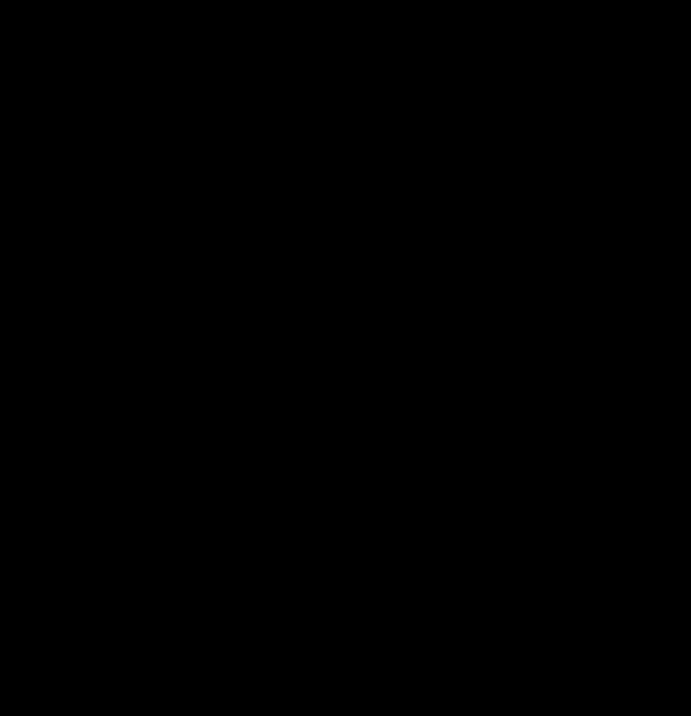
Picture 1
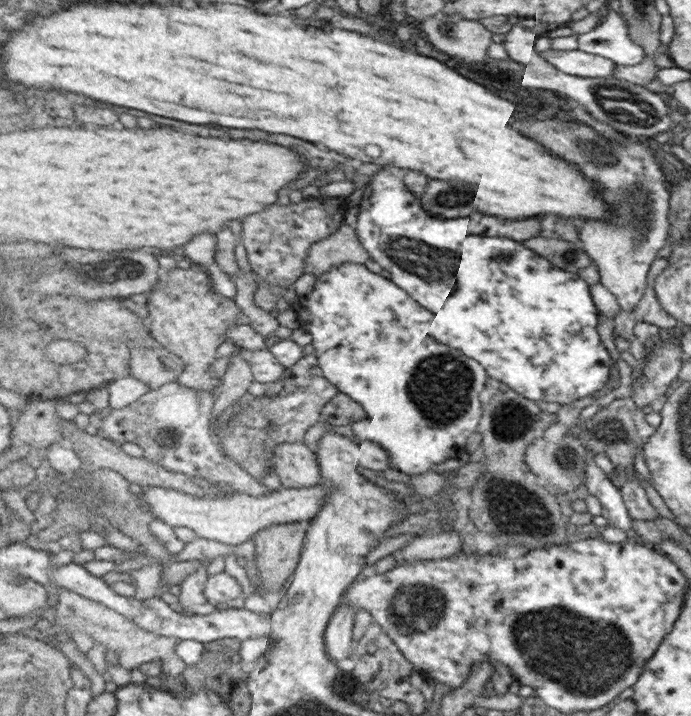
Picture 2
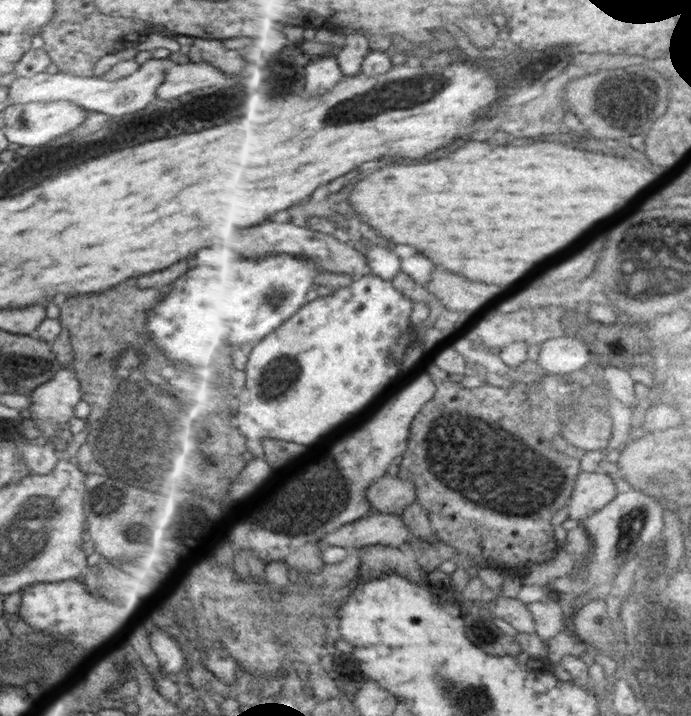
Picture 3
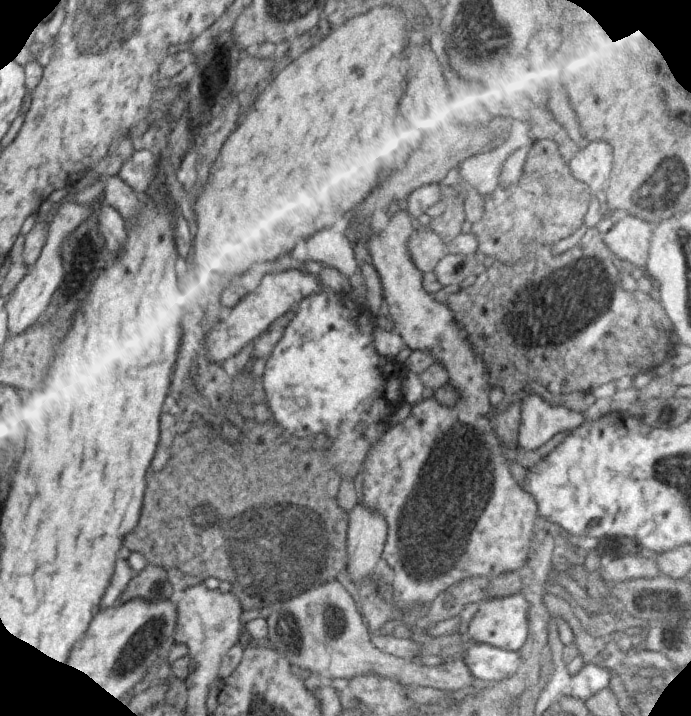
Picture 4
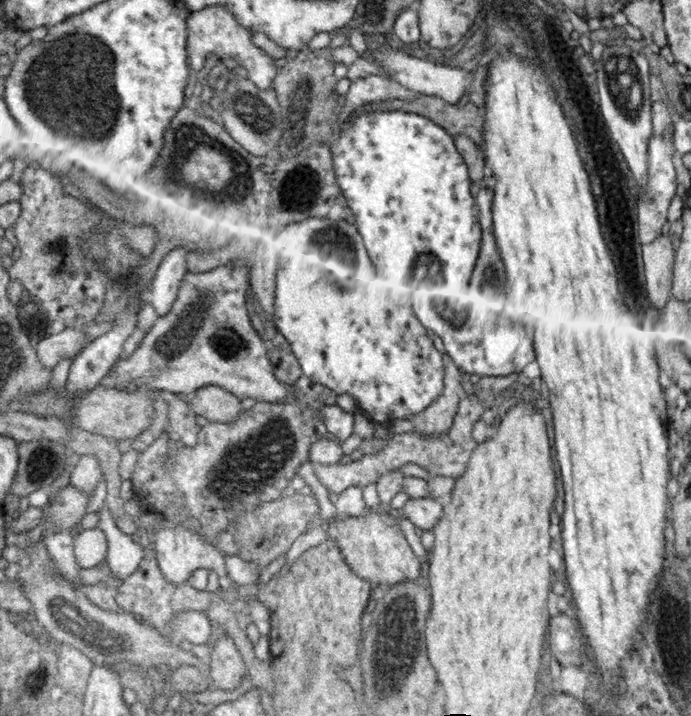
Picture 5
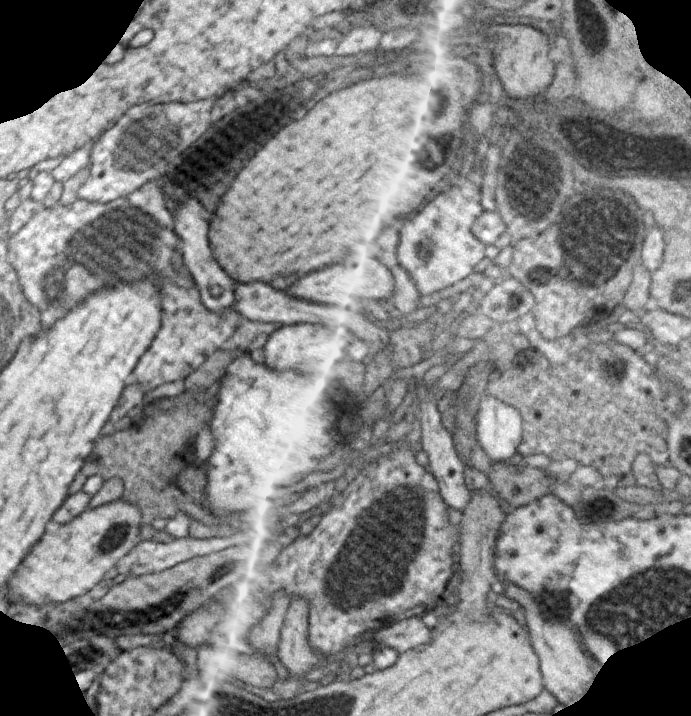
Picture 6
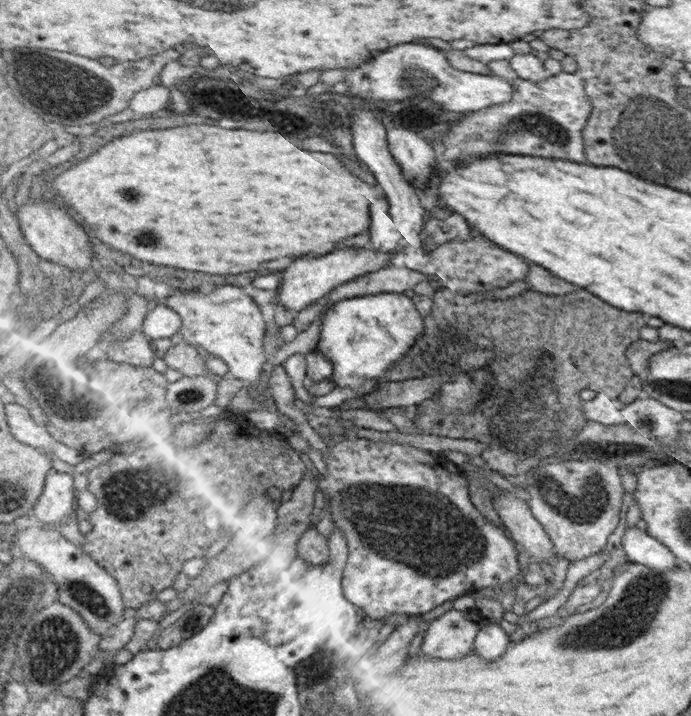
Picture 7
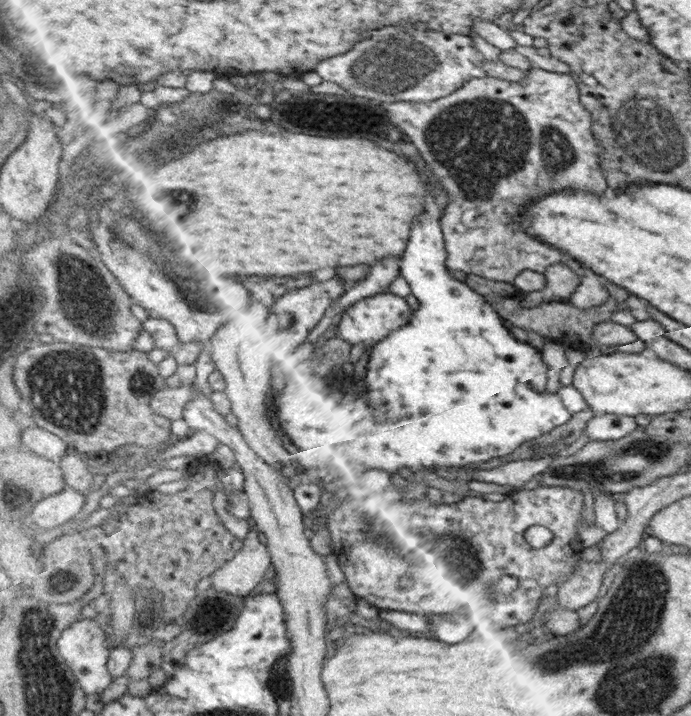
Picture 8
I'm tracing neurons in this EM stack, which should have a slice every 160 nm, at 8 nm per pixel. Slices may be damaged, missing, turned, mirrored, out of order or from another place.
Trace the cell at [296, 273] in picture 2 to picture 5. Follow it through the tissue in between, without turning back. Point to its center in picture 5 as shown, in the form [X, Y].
[447, 456]

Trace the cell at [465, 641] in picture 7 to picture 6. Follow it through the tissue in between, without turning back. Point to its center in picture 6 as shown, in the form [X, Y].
[405, 636]

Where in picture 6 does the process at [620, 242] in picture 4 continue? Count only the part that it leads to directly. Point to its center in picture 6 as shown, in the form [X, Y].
[670, 329]

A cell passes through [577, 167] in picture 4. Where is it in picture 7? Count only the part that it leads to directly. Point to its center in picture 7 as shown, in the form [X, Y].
[27, 432]

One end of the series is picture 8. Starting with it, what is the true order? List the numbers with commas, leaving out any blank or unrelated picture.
8, 6, 7, 4, 3, 5, 2

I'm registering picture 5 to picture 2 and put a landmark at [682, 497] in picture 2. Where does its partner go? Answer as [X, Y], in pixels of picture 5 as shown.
[244, 3]

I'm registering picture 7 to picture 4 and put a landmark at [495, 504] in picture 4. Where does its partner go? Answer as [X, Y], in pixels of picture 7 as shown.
[371, 560]

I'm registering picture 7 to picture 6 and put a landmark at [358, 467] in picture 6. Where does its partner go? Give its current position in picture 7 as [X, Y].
[395, 456]

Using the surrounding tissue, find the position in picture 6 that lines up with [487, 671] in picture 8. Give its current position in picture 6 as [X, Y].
[391, 702]

